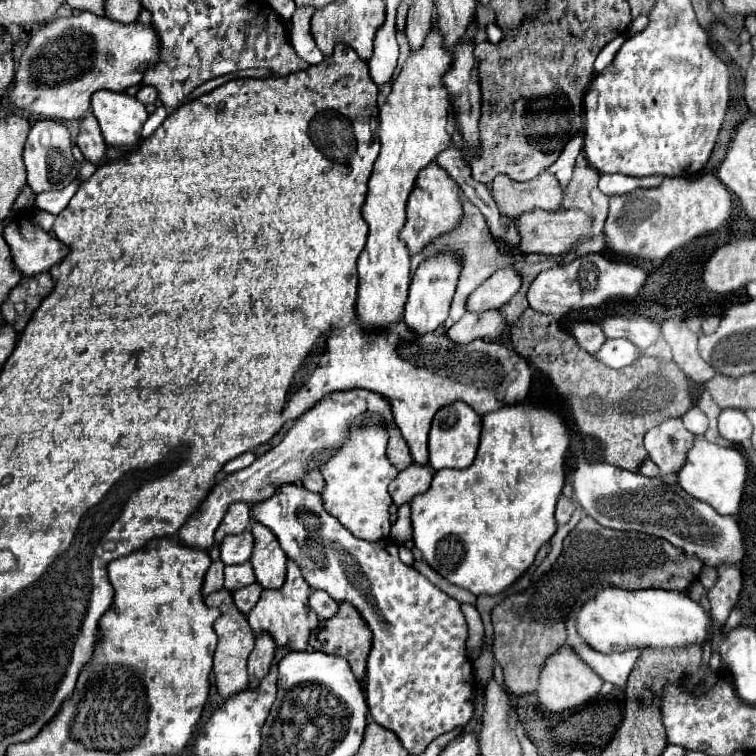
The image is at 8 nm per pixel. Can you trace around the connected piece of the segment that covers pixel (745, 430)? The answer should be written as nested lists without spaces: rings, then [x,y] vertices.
[[[726,408],[718,416],[718,430],[722,438],[726,438],[732,444],[744,444],[752,436],[752,424],[746,420],[746,414],[742,410]]]

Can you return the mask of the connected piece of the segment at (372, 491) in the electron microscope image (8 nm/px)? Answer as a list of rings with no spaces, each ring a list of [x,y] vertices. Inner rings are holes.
[[[362,414],[350,422],[350,432],[344,444],[320,466],[326,482],[320,492],[326,512],[338,518],[356,538],[368,542],[378,542],[390,536],[388,510],[392,506],[392,498],[388,494],[388,484],[396,478],[398,470],[386,456],[388,438],[388,426],[382,416]]]

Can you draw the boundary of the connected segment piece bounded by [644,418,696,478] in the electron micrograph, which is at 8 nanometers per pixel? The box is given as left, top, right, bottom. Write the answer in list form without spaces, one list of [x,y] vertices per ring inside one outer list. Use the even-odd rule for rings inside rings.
[[[680,418],[666,420],[652,428],[644,436],[644,446],[650,454],[650,460],[656,462],[662,470],[662,476],[674,476],[676,468],[682,466],[686,452],[690,450],[690,442],[694,442],[694,434],[690,434]]]

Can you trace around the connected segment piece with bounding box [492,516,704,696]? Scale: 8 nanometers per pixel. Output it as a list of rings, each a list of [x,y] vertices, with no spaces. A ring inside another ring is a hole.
[[[590,516],[582,518],[566,536],[564,550],[548,574],[532,584],[524,594],[502,600],[492,610],[494,624],[494,658],[504,670],[506,688],[514,696],[530,694],[538,686],[542,660],[566,644],[564,618],[582,590],[592,586],[618,586],[628,590],[662,588],[688,592],[702,570],[704,562],[684,554],[668,540],[644,532],[618,532],[602,528]]]

